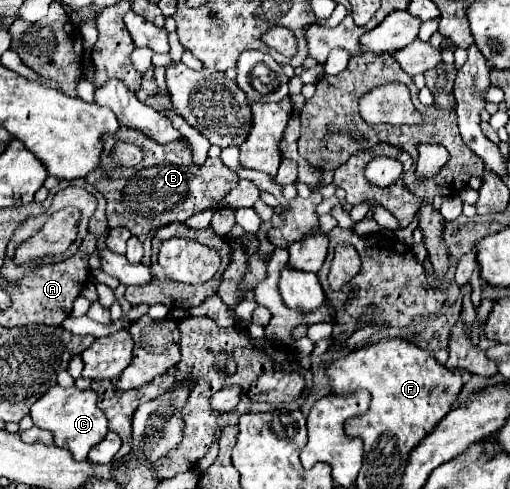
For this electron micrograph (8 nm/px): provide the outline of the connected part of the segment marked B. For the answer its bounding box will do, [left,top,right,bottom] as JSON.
[88,127,238,237]

